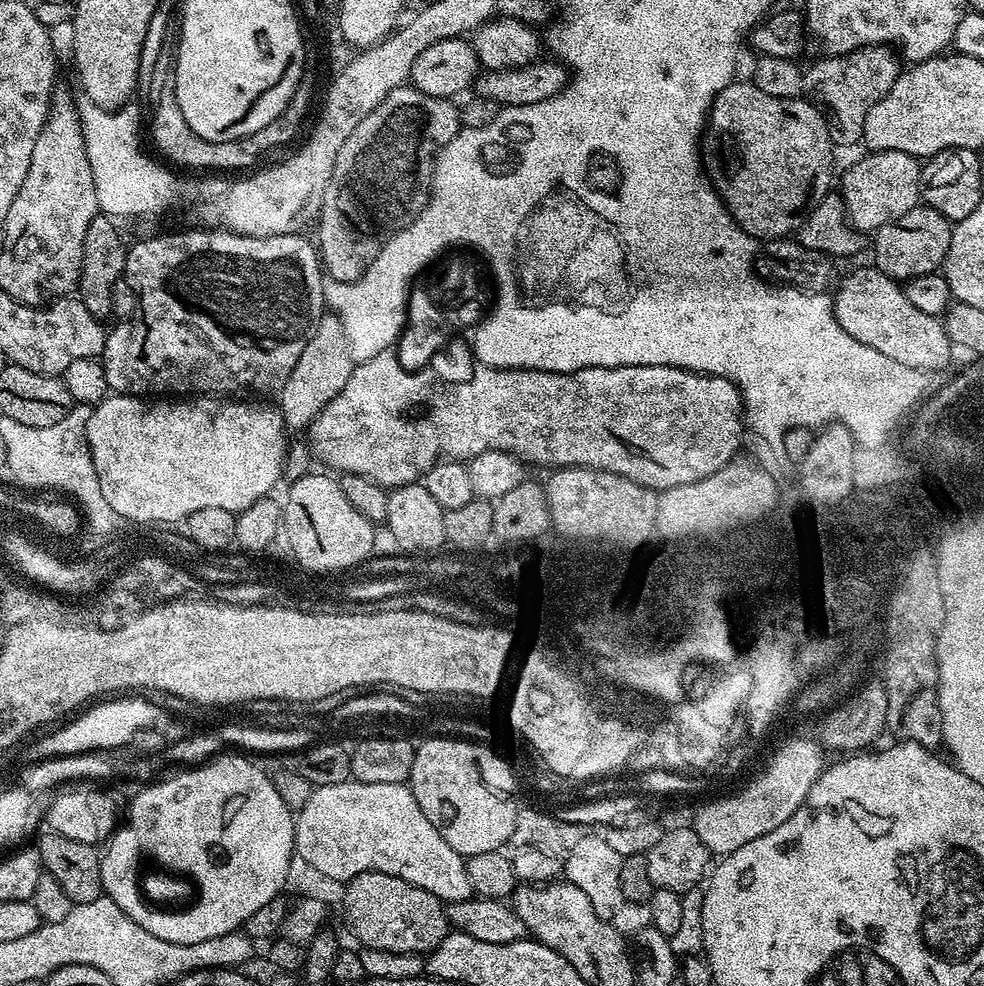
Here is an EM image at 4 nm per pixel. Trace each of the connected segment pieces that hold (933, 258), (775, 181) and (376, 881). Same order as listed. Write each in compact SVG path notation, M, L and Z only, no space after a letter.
M917 206L902 214L902 218L876 229L875 267L897 282L907 282L922 274L937 271L948 259L953 227L953 221L947 220L938 210Z
M733 82L726 85L714 98L712 107L706 117L706 135L702 140L702 152L706 157L706 168L710 173L710 179L716 193L728 207L728 212L735 218L736 224L742 226L742 230L746 230L746 234L750 234L760 242L791 237L793 233L800 229L802 222L808 215L812 213L814 206L818 206L818 202L822 202L822 198L833 191L832 151L834 151L834 145L828 133L824 115L807 98L774 98L774 94L765 94L751 82L744 82L744 84Z
M363 872L347 881L342 911L358 945L374 950L427 954L450 931L445 901L385 872Z

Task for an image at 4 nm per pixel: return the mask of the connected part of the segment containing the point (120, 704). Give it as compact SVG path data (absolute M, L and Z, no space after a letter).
M126 697L108 698L89 705L84 714L79 713L66 726L32 743L26 752L28 760L44 761L61 756L76 756L94 749L119 749L126 743L129 745L143 730L154 726L162 711L154 703L142 698Z

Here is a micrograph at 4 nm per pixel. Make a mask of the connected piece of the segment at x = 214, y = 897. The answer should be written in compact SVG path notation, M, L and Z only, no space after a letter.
M217 755L199 766L180 770L177 776L172 776L169 780L162 781L161 784L152 782L141 787L144 789L133 798L132 805L128 808L128 825L125 828L123 826L117 827L111 833L110 839L102 852L102 855L106 858L122 858L126 862L124 852L109 850L109 848L120 848L115 842L126 842L134 850L136 856L144 854L146 860L152 860L152 858L158 856L162 872L176 872L176 880L180 880L180 882L168 880L168 878L158 878L158 876L150 878L148 884L146 884L146 892L138 898L138 926L142 926L142 930L150 930L150 934L154 934L157 938L166 938L166 942L193 944L194 942L206 942L206 938L218 938L222 934L235 932L247 922L250 914L254 914L254 910L262 910L262 906L266 906L266 902L270 902L274 897L284 892L287 867L290 866L296 843L296 825L294 823L293 809L288 808L286 802L282 802L273 777L270 778L262 769L255 768L244 756L224 755Z

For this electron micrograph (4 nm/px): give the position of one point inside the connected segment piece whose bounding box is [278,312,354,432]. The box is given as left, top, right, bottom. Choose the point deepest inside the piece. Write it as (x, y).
(323, 368)

